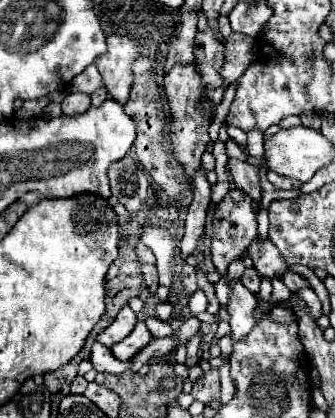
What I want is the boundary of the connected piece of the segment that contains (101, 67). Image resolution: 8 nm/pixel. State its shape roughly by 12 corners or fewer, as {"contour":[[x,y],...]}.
{"contour":[[108,36],[94,64],[108,96],[126,104],[130,64],[140,56],[126,36]]}

